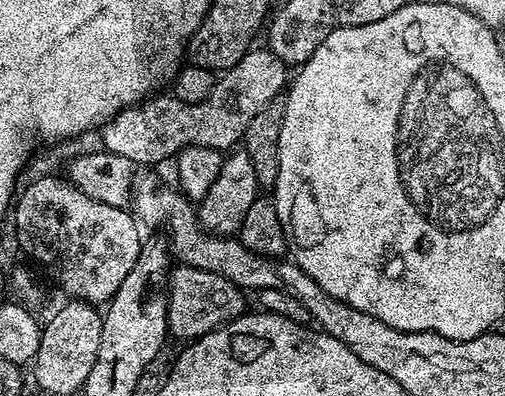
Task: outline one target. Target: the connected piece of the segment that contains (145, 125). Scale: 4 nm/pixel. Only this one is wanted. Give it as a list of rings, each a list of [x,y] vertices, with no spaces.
[[[252,48],[236,66],[227,69],[215,81],[208,97],[198,103],[186,103],[164,92],[118,112],[101,128],[105,151],[128,158],[135,166],[144,168],[158,166],[154,164],[192,146],[227,151],[245,137],[252,118],[285,89],[286,72],[288,66],[269,48]]]

